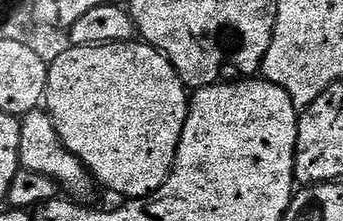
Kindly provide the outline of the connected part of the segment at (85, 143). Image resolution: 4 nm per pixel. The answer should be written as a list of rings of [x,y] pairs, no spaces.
[[[144,41],[108,43],[98,47],[70,46],[68,50],[63,52],[57,60],[52,60],[49,63],[49,76],[47,77],[47,89],[45,90],[45,102],[43,104],[44,110],[48,111],[65,148],[71,153],[75,153],[78,161],[85,166],[85,170],[100,186],[102,183],[107,190],[114,191],[117,195],[122,195],[120,198],[125,201],[130,199],[148,199],[149,196],[155,194],[161,188],[163,181],[167,181],[167,177],[173,172],[175,153],[179,149],[179,137],[183,133],[183,125],[187,121],[191,98],[185,82],[177,76],[177,71],[165,60],[164,55]]]

